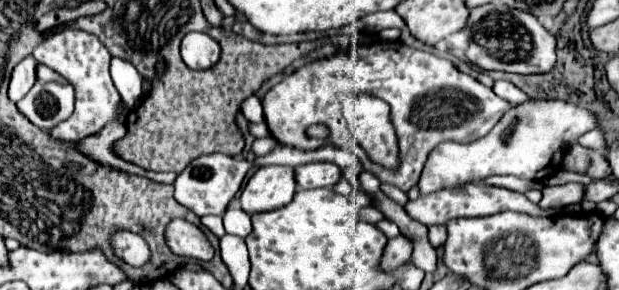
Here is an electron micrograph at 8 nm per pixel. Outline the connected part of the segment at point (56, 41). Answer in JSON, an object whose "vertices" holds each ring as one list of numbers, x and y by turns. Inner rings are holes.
{"vertices":[[63,29,49,33,47,39,33,51,33,57,39,63,63,75,75,87,75,111,67,121,59,123,53,131,49,131,55,139,81,141,97,133,103,125,121,119,121,111,119,111,121,99,109,75,111,55,95,35,77,29]]}

